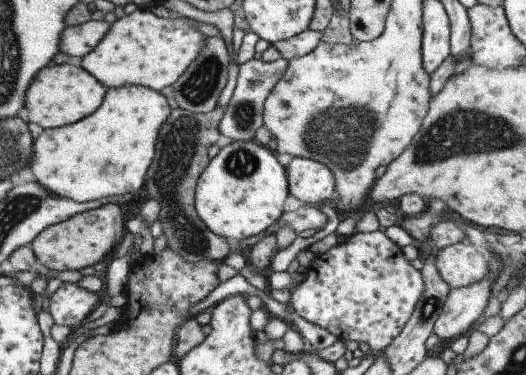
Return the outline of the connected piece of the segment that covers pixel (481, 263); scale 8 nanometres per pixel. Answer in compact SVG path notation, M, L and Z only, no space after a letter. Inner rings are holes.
M453 244L436 252L435 267L451 289L479 283L488 272L487 256L477 247Z

